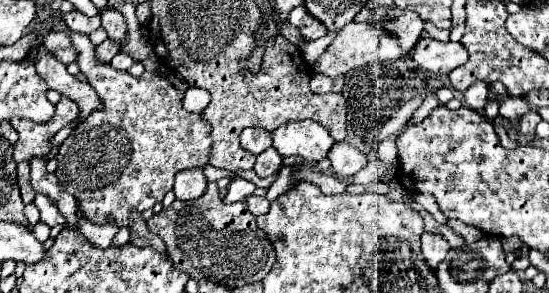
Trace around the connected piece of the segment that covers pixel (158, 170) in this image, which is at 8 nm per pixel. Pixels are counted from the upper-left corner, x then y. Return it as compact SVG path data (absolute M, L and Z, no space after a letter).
M70 32L74 50L78 52L78 66L88 76L90 86L96 90L98 98L104 100L106 110L94 112L82 120L76 130L62 142L58 152L58 182L66 192L80 200L82 216L94 224L118 224L120 230L114 236L114 246L122 248L130 242L130 230L126 228L126 216L132 210L152 208L156 202L162 202L164 194L172 190L174 176L186 168L202 168L210 160L210 122L202 114L192 114L182 108L182 92L170 86L170 82L156 72L144 72L140 78L130 76L128 72L114 70L110 64L100 64L96 60L96 46L88 36Z

